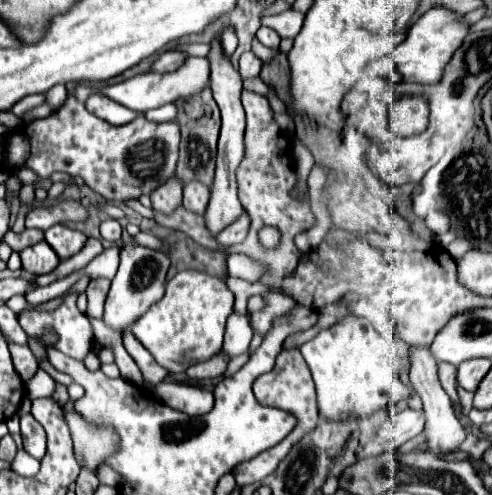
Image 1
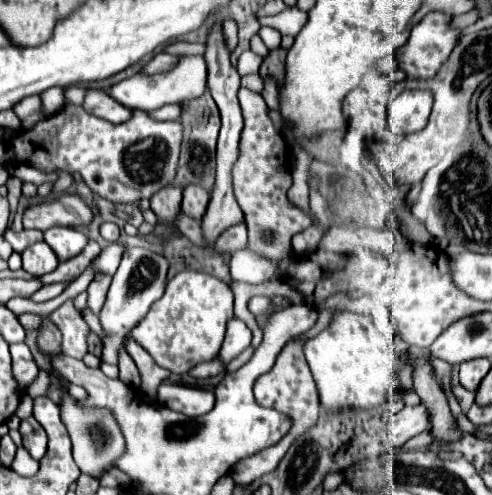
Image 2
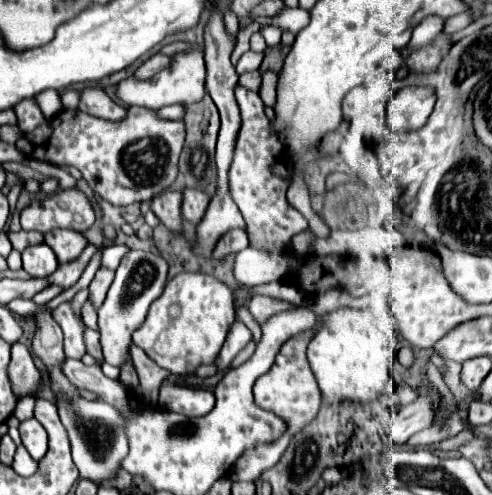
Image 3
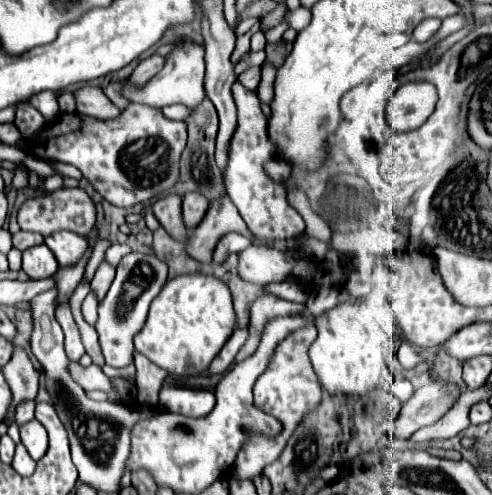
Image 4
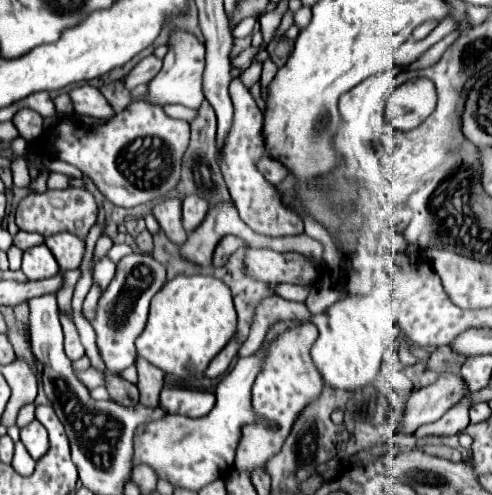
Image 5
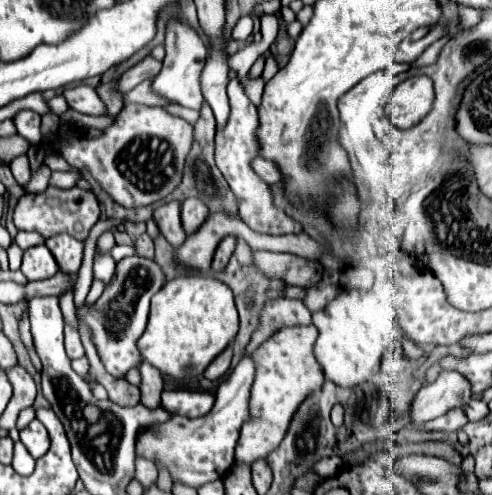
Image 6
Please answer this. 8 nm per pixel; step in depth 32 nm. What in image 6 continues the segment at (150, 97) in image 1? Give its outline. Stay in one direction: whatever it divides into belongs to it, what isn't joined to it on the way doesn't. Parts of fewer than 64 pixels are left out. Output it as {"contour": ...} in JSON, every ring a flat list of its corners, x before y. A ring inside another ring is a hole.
{"contour":[[170,22,164,46,168,46,168,58,164,58,164,66,162,66,160,74,154,78,152,90,160,98,164,98,164,100,182,104,186,108,200,110,200,106,204,102,204,96,200,92,200,74,202,74,204,58,206,58,206,46,204,46,204,42,200,40,200,36,190,26]]}

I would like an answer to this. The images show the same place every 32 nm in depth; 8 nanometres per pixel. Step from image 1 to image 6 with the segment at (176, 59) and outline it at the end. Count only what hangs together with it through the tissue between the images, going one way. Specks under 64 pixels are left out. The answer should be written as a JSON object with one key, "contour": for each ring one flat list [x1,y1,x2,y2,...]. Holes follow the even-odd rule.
{"contour":[[146,56,142,62,138,62,134,68,130,68,120,80,118,80,118,88,122,92,130,92,134,86,138,86,140,82,148,80,148,78,154,78,160,70,162,62,152,58,152,56]]}

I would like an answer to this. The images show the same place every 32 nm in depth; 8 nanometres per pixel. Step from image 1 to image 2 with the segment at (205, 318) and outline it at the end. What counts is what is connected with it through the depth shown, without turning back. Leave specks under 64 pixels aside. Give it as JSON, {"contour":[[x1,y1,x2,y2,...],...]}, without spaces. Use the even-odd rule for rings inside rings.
{"contour":[[184,270,166,284,162,300,154,302,148,314,132,328,132,338,148,350,158,366,174,374,186,374,188,368,218,356,226,322,234,314,232,306,234,294,226,282,204,272]]}

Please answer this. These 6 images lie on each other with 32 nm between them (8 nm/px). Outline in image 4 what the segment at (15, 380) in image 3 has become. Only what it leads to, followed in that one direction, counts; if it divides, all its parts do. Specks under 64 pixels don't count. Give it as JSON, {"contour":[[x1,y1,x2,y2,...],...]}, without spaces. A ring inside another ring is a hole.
{"contour":[[16,346,14,354,12,354,12,360,8,362,8,366,4,366,4,376,6,376,6,380,10,384,10,390,12,390,12,408,6,416,6,422,12,422,14,408,22,400,34,400,36,398,40,372,32,366,26,350]]}

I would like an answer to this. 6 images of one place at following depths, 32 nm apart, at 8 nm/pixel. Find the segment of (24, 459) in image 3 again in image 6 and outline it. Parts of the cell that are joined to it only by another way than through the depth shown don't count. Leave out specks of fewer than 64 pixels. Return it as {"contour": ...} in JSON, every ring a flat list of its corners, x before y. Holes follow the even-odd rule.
{"contour":[[18,440,14,444,14,460,12,460,12,468,22,474,22,476,28,476,34,472,34,458,26,452,24,444]]}

